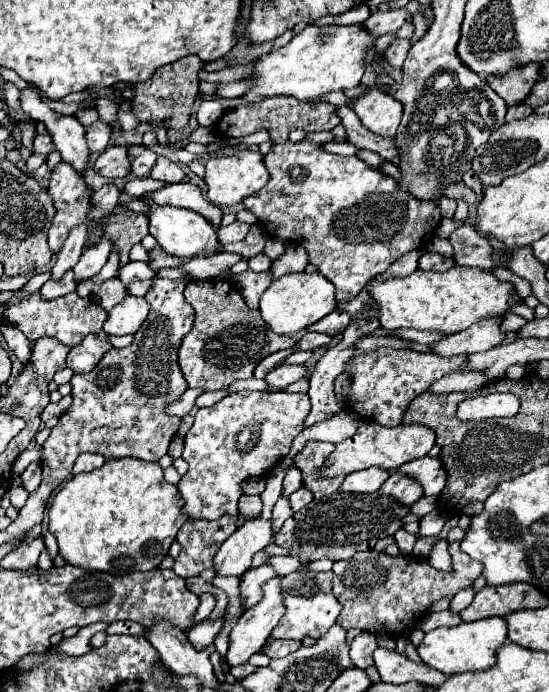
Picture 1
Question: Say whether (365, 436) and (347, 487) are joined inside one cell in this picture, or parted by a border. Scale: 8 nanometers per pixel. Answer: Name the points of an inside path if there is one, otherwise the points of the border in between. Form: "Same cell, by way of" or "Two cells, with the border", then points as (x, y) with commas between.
Two cells, with the border (345, 477), (354, 471), (361, 471), (370, 467), (379, 467), (391, 472)

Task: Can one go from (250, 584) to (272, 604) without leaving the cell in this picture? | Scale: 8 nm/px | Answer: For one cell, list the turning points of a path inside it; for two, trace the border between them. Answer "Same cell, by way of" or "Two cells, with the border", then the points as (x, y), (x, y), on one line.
Two cells, with the border (243, 610), (248, 610), (250, 607), (255, 606), (256, 603), (259, 603), (263, 595), (263, 584), (268, 579), (278, 575)

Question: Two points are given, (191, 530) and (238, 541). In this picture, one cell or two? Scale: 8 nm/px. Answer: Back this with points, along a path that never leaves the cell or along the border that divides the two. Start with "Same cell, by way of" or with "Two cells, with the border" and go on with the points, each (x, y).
Two cells, with the border (213, 569), (213, 560), (218, 549), (237, 528)

